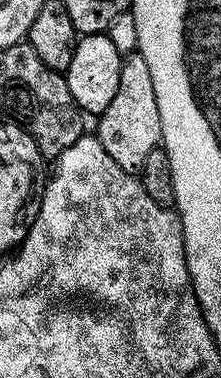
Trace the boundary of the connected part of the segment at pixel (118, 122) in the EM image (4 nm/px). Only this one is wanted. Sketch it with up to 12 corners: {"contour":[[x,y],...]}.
{"contour":[[126,51],[95,135],[129,176],[161,144],[147,58]]}

